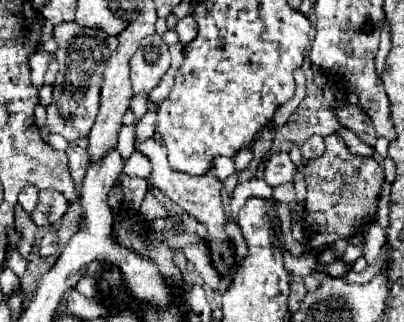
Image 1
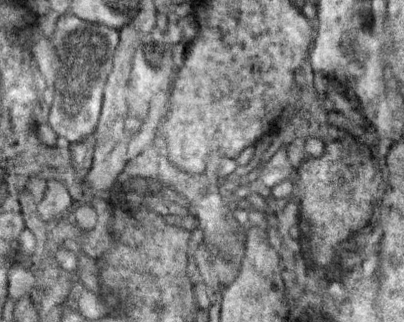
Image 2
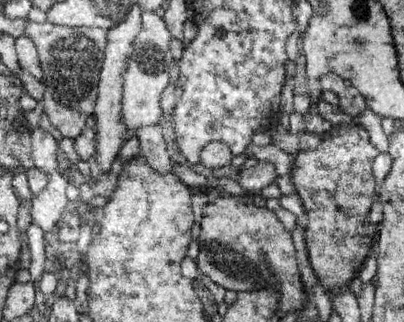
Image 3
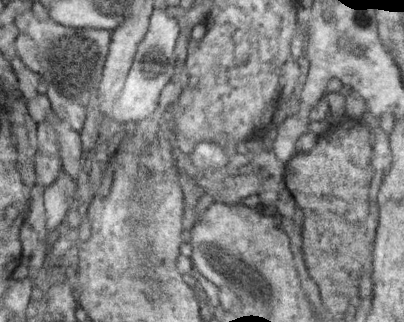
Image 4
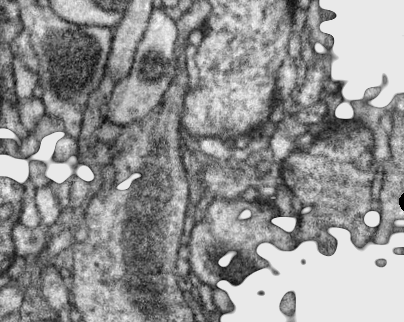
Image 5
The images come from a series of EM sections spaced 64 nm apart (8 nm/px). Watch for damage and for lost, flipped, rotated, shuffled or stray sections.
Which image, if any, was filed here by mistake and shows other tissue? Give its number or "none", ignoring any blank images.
none

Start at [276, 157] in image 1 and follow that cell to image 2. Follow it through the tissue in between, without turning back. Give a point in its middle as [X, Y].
[277, 171]

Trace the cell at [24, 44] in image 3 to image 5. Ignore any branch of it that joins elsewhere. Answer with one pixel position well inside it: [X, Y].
[22, 47]

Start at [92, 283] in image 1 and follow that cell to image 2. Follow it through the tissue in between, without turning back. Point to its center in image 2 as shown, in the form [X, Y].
[89, 268]

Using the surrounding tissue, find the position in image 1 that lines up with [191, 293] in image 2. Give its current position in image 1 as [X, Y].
[188, 296]

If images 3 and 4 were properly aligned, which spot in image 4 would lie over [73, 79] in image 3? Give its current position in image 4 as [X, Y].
[76, 75]

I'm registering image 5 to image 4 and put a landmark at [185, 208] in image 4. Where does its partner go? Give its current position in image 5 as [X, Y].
[189, 205]

